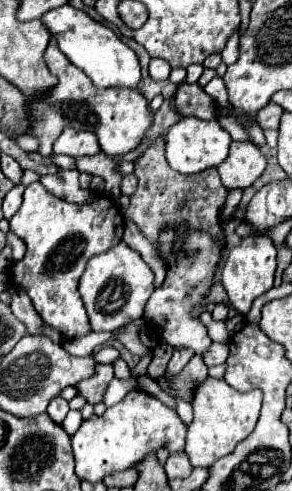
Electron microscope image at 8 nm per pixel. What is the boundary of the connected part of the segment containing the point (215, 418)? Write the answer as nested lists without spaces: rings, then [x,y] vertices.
[[[207,378],[195,390],[195,396],[193,396],[195,418],[187,430],[187,444],[185,444],[185,454],[189,456],[191,466],[207,468],[213,462],[217,462],[217,458],[231,454],[235,446],[255,430],[259,410],[261,410],[261,390],[237,392],[223,380]]]

